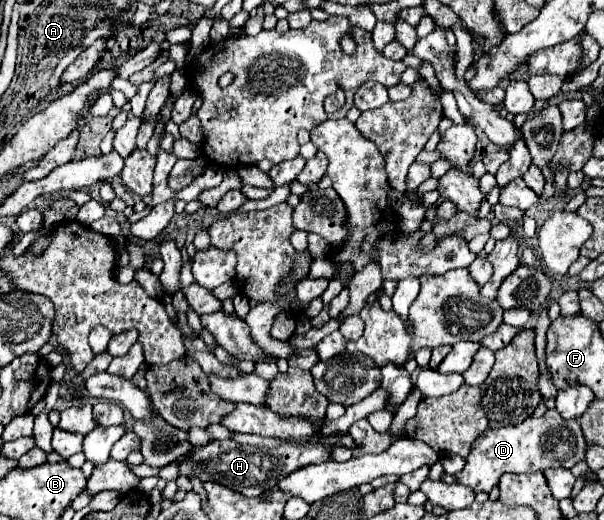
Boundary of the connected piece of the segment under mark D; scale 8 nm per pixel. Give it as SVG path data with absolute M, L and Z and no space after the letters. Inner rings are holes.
M552 408L540 418L526 418L524 422L508 428L488 430L478 436L472 444L472 450L466 458L466 466L454 474L458 484L472 488L474 492L490 492L494 484L498 484L504 472L536 472L546 468L572 468L578 460L584 460L586 442L578 424L574 420L562 420L560 414Z

